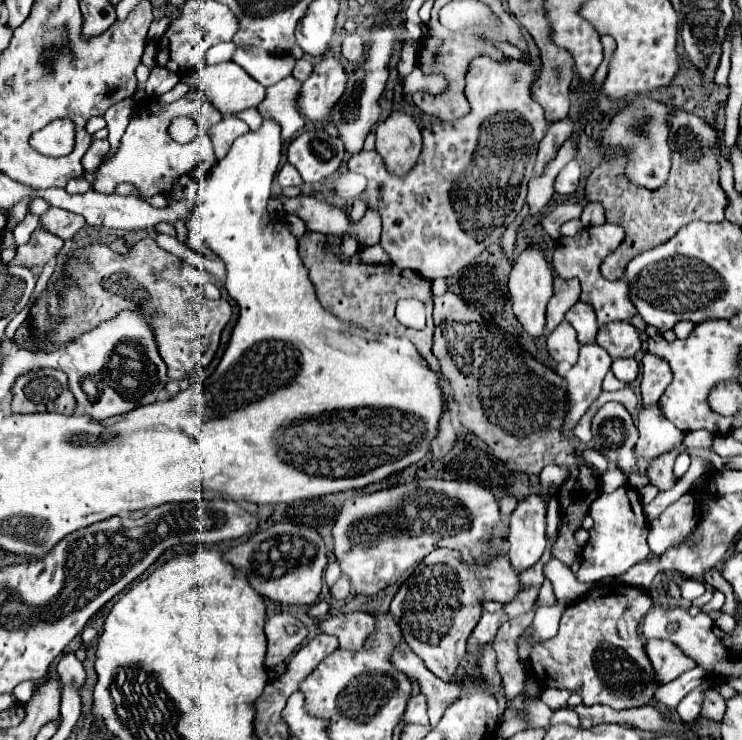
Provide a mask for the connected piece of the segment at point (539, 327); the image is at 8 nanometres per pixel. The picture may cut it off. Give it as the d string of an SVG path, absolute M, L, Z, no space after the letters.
M529 245L513 263L513 271L509 275L509 293L513 299L513 313L523 325L523 329L531 337L539 337L545 333L545 309L549 299L553 297L553 269L547 261L545 251L539 245Z

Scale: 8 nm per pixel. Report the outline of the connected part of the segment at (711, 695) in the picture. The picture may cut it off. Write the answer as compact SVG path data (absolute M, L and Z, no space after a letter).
M709 689L705 693L705 701L703 701L703 717L721 721L723 713L725 713L725 699L715 689Z

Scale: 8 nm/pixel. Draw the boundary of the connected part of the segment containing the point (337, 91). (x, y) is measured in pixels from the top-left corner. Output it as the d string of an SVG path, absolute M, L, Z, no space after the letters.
M325 55L315 67L311 77L301 87L299 109L309 121L323 121L333 105L343 95L347 73L341 61L333 55Z

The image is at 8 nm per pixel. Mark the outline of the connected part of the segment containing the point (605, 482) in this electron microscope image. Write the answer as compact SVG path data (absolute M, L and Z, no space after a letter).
M609 469L609 471L605 471L601 475L601 485L603 485L603 491L605 493L611 493L617 487L627 485L627 475L621 469Z

